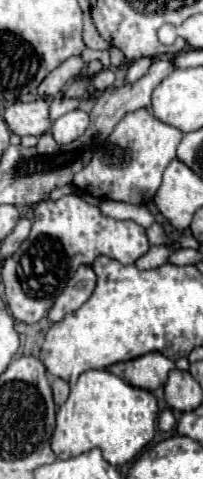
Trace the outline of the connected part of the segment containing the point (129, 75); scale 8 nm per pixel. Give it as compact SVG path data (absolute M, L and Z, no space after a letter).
M150 56L132 62L132 64L128 66L128 72L126 72L126 82L136 82L136 80L140 80L140 78L148 72L148 66L152 66L152 62L154 62L154 58L150 58Z

